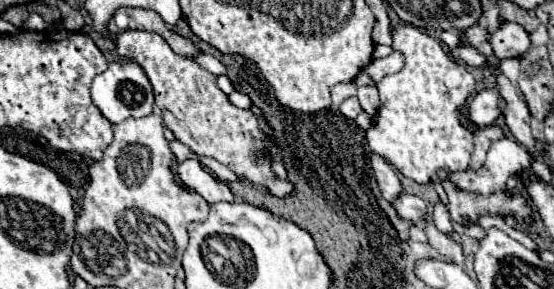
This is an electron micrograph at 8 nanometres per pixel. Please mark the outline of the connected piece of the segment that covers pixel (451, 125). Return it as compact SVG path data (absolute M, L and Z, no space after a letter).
M411 24L393 30L393 50L405 54L405 68L385 76L377 86L381 108L373 128L367 130L369 150L417 184L433 182L433 170L437 168L467 168L473 152L473 132L461 126L459 108L473 94L475 78L437 40Z

